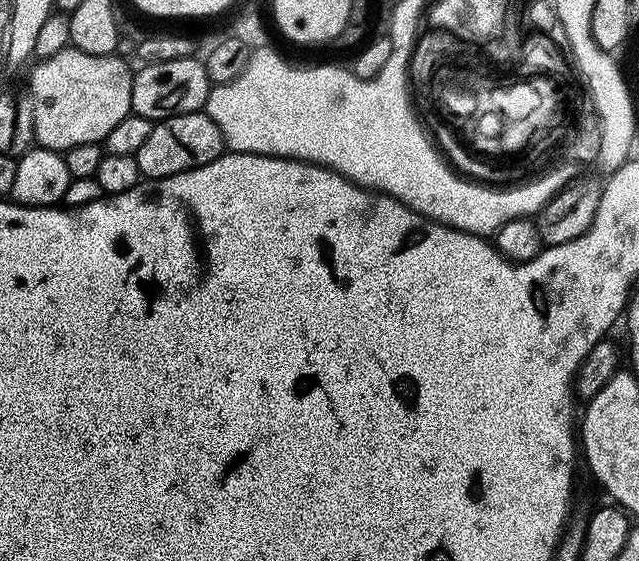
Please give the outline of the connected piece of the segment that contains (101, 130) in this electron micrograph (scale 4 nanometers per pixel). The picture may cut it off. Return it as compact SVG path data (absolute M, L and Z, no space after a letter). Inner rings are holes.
M66 48L36 65L29 74L27 89L33 98L33 137L42 150L64 152L75 144L104 143L107 132L132 111L134 71L117 54L91 56Z

